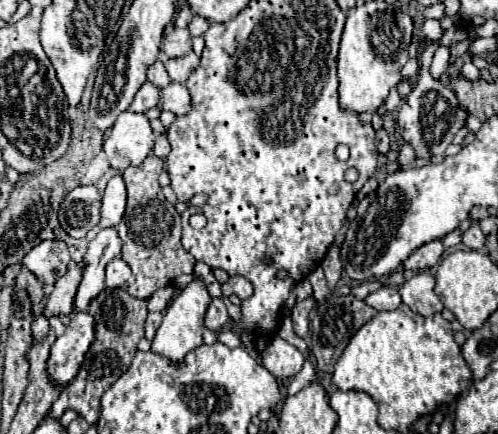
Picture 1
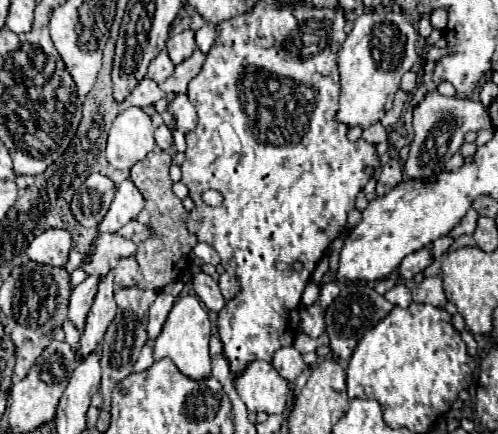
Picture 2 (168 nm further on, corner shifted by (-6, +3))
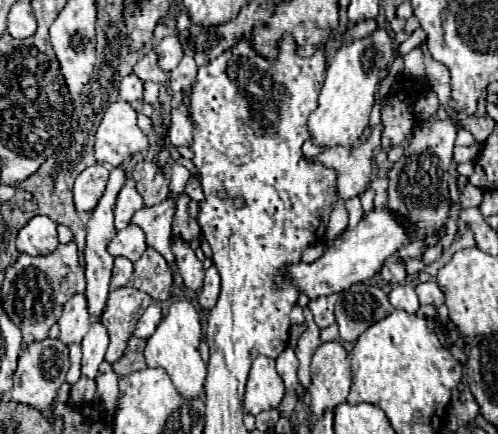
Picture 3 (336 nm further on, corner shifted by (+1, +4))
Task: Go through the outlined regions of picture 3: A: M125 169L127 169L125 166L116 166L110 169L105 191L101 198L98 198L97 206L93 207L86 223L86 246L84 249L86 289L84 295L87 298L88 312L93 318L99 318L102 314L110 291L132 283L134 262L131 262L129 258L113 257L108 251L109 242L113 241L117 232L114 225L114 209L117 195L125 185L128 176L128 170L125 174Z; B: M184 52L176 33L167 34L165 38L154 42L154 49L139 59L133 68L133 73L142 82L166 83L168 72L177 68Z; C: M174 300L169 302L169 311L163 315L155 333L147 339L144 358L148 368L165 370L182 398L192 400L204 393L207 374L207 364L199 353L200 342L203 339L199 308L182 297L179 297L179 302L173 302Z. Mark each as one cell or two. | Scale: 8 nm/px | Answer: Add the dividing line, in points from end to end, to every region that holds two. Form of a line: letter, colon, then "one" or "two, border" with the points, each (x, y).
A: two, border (115, 257), (109, 281), (110, 290)
B: two, border (154, 49), (158, 65), (167, 73)
C: one

